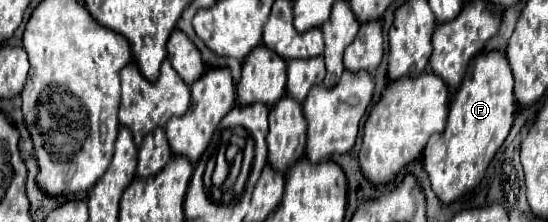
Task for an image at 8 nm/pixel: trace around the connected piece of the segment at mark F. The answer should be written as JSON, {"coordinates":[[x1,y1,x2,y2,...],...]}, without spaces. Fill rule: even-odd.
{"coordinates":[[500,51,480,53,472,59,466,77,450,103,450,115,446,131,432,135,424,149,424,169,430,177,432,191,436,197,450,205,460,195,478,187,484,179,486,169,498,149,502,147,506,135,512,129,516,113,514,99,514,77,508,65,508,59]]}

